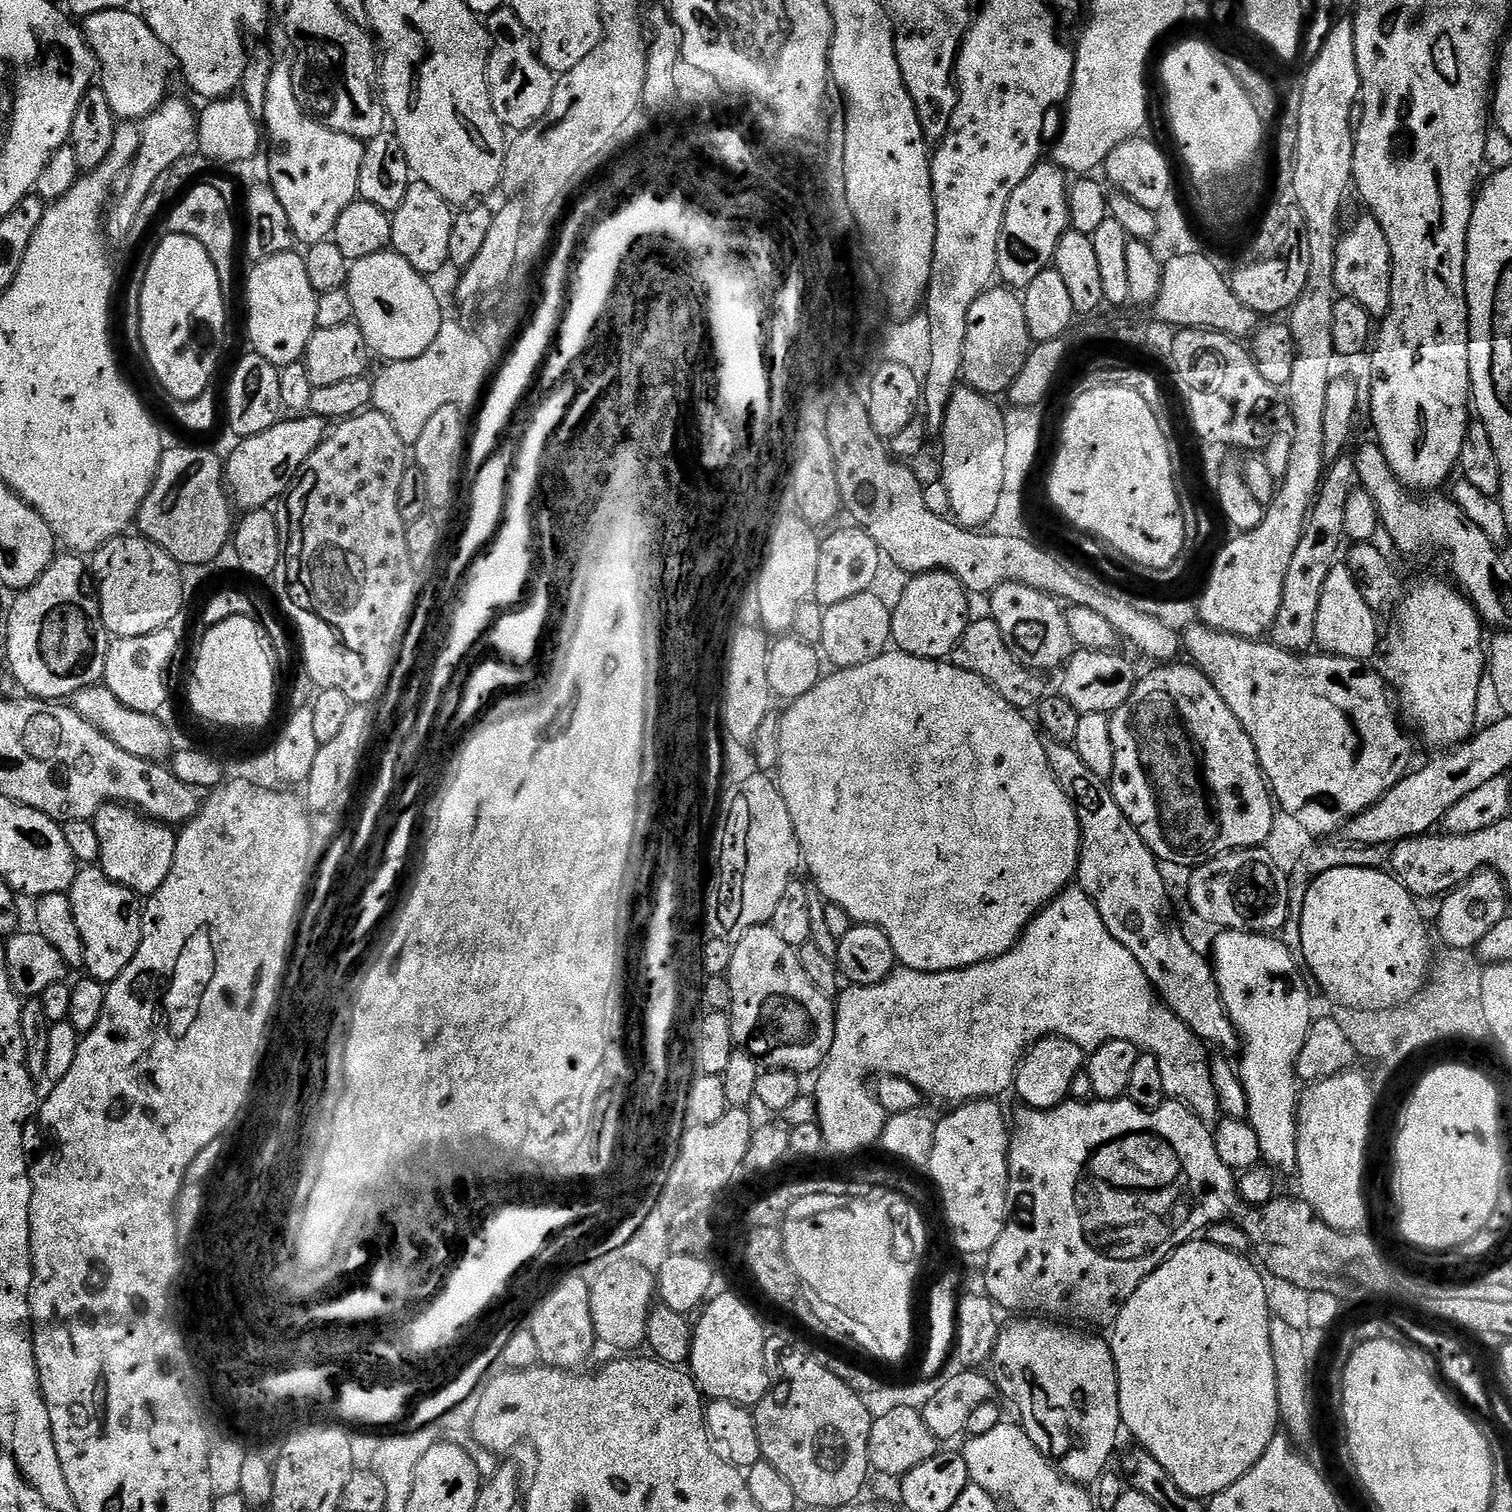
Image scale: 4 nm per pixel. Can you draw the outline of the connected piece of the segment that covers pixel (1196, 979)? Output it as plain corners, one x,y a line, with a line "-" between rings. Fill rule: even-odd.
1048,738
1044,740
1044,749
1050,770
1072,799
1078,814
1080,861
1075,883
1088,895
1090,902
1094,902
1106,930
1138,958
1138,966
1142,966
1159,999
1172,1013
1205,1045
1217,1044
1235,1053
1242,1041
1222,1002
1209,957
1196,952
1183,930
1168,917
1168,884
1164,881
1165,869
1161,861
1148,849
1146,842
1142,842
1126,814
1122,814
1122,806
1114,802
1109,781
1093,774
1071,744

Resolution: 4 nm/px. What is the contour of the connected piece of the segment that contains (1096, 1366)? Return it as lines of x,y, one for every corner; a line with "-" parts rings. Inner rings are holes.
1016,1318
1013,1324
1005,1323
1000,1330
1000,1337
996,1343
996,1349
992,1352
990,1361
990,1372
994,1377
996,1386
1001,1397
1016,1403
1016,1408
1020,1411
1018,1417
1024,1433
1038,1446
1038,1450
1043,1456
1048,1457
1053,1464
1059,1468
1060,1472
1072,1482
1081,1485
1091,1485
1109,1467
1108,1459
1112,1456
1112,1451
1116,1448
1116,1439
1122,1436
1122,1425
1120,1423
1120,1399
1118,1398
1118,1374
1116,1373
1116,1363
1112,1353
1111,1343
1107,1339
1099,1340
1096,1336
1087,1336
1087,1331
1077,1330
1072,1326
1065,1326
1060,1322
1053,1322
1048,1318

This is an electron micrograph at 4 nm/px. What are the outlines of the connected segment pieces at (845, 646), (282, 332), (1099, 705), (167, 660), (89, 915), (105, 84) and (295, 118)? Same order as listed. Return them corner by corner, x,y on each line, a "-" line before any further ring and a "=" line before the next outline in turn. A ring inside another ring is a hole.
863,592
854,598
846,598
846,602
838,602
838,606
824,609
818,648
823,659
827,663
829,660
837,669
862,666
862,662
870,662
889,651
891,644
892,609
878,599
878,594
=
296,250
274,254
274,258
255,261
251,267
252,273
248,276
248,340
252,343
251,351
277,366
297,363
316,332
318,318
318,293
314,286
310,286
303,255
=
1081,648
1073,652
1068,663
1062,669
1064,677
1060,680
1059,695
1074,706
1080,714
1111,714
1130,698
1130,694
1136,688
1138,671
1124,656
1119,656
1119,651
1103,652
1102,650
1090,650
=
169,626
167,628
163,628
162,630
158,630
154,634
142,634
138,638
122,638
121,636
118,636
115,637
111,643
109,643
102,684
103,687
110,690
110,694
114,694
114,698
118,698
118,702
122,702
122,706
130,706
130,710
134,710
135,712
150,712
156,714
161,711
159,708
162,707
168,700
168,671
171,670
172,663
176,660
176,651
180,648
180,636
174,629
175,627
=
84,866
77,871
68,897
74,910
74,922
78,922
78,934
82,934
83,971
93,980
116,980
118,974
130,966
144,937
141,897
126,886
114,882
98,866
=
119,8
90,14
83,17
82,31
85,42
96,55
98,84
110,102
110,110
121,121
143,121
169,95
168,79
172,72
174,76
172,51
136,10
=
282,58
275,61
267,83
262,128
267,143
272,143
267,183
286,209
293,237
304,246
329,239
342,210
360,195
358,170
362,170
365,141
338,134
307,116
296,97
292,64

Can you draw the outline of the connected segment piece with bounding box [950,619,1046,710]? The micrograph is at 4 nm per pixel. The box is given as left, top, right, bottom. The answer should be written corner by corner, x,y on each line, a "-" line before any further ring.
993,619
969,622
962,638
956,644
956,649
953,650
950,660
957,668
985,680
1003,700
1010,702
1010,706
1014,709
1035,709
1046,695
1045,677
1033,672
1022,662
1018,662
1018,658
1006,646
996,621

